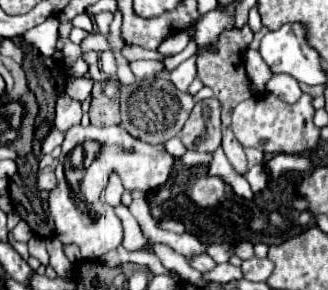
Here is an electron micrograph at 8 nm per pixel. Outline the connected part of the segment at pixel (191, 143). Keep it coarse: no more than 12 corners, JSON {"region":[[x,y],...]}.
{"region":[[196,102],[180,134],[184,146],[220,146],[220,102]]}

